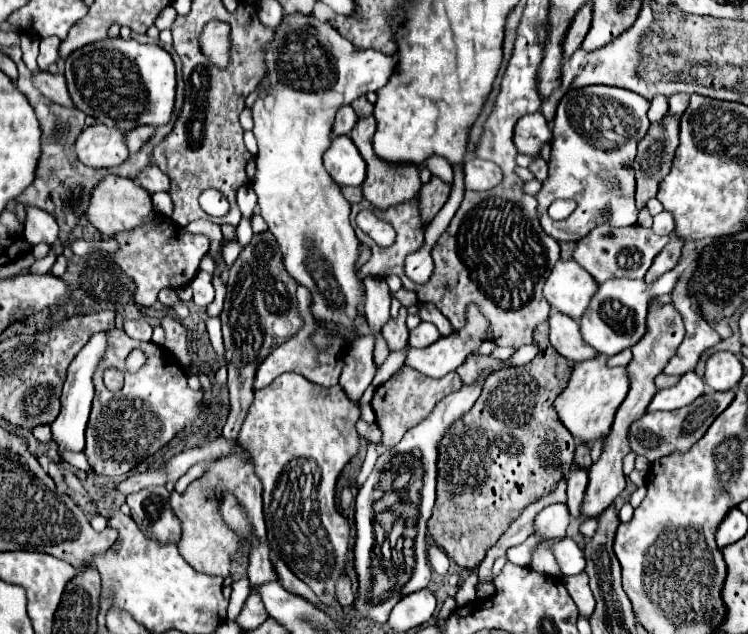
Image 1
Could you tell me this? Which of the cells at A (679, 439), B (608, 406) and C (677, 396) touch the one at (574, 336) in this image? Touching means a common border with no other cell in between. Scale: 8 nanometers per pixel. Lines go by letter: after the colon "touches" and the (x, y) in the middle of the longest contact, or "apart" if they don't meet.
A: apart
B: touches (586, 360)
C: apart

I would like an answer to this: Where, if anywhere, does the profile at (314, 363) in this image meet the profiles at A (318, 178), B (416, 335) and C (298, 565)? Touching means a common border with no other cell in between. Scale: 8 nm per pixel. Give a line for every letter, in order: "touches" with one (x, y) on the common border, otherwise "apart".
A: touches (315, 320)
B: apart
C: touches (300, 375)

